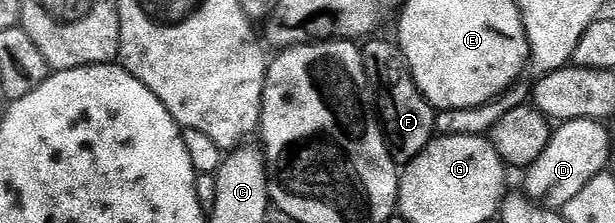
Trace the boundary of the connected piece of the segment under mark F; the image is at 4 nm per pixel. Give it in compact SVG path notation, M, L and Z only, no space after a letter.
M372 38L362 44L363 64L367 70L367 83L371 87L377 114L383 129L383 137L396 164L406 165L422 153L431 140L436 138L436 108L424 97L415 83L407 59L399 48L398 42L387 39Z

